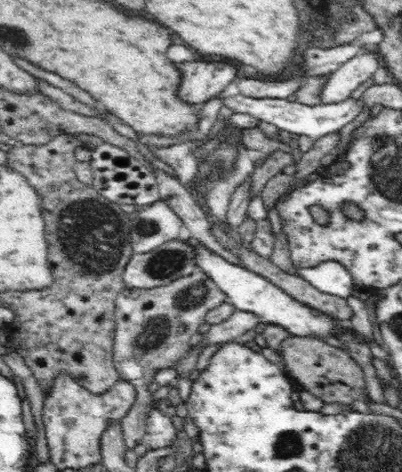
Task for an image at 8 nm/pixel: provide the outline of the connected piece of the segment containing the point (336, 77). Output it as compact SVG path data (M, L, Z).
M364 48L359 55L327 75L327 82L320 92L321 103L333 104L351 97L353 90L372 80L380 65L377 52L373 48Z

